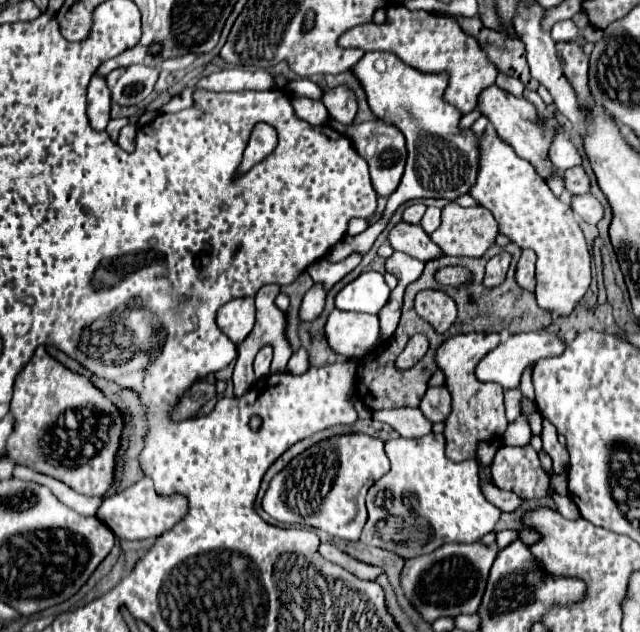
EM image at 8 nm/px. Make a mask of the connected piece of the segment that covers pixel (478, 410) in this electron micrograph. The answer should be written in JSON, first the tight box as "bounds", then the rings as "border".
{"bounds":[437,333,507,461],"border":[[[467,333],[445,339],[437,349],[437,369],[445,373],[445,385],[451,393],[451,413],[445,419],[445,455],[453,461],[465,461],[475,457],[479,441],[499,439],[507,429],[503,387],[497,383],[481,383],[473,377],[475,365],[499,343],[497,333]]]}

